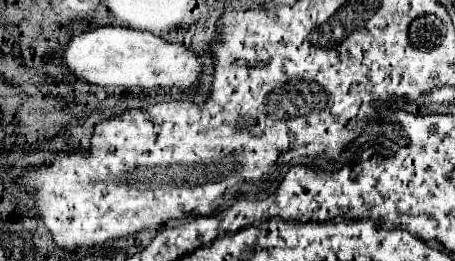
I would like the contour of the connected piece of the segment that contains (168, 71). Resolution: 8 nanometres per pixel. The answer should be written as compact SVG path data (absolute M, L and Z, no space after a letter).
M104 25L72 35L72 39L64 45L62 65L78 79L100 87L140 85L148 89L176 87L180 91L196 87L198 75L202 71L200 59L192 49L178 43L166 43L164 39L146 31L120 25Z

